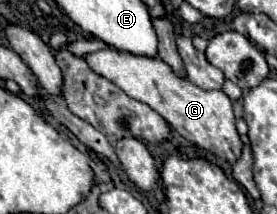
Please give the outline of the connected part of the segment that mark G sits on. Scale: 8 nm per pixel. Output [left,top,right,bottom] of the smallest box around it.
[84,48,242,164]

